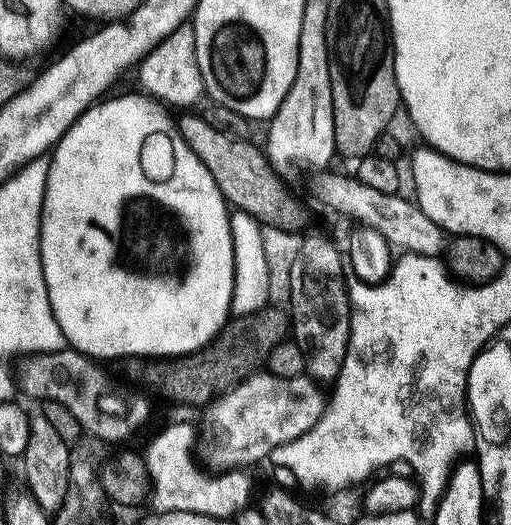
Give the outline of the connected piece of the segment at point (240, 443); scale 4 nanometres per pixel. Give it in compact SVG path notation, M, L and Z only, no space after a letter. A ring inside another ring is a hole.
M267 370L261 371L207 405L212 432L220 439L221 446L240 460L271 457L275 448L306 434L322 418L326 392L324 396L320 388L323 387L307 374L276 377Z

